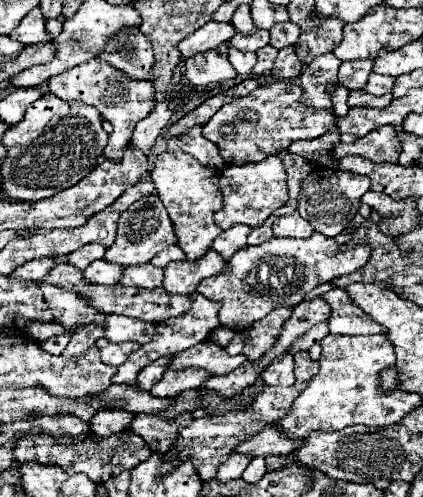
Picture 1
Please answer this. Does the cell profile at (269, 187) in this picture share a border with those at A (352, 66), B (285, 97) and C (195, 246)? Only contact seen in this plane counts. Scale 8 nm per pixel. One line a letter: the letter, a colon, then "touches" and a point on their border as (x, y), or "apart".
A: apart
B: touches (252, 162)
C: touches (222, 204)

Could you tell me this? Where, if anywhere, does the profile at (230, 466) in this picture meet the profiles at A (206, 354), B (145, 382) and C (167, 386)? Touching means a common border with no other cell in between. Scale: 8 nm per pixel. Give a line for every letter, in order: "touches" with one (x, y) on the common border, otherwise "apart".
A: apart
B: apart
C: apart

